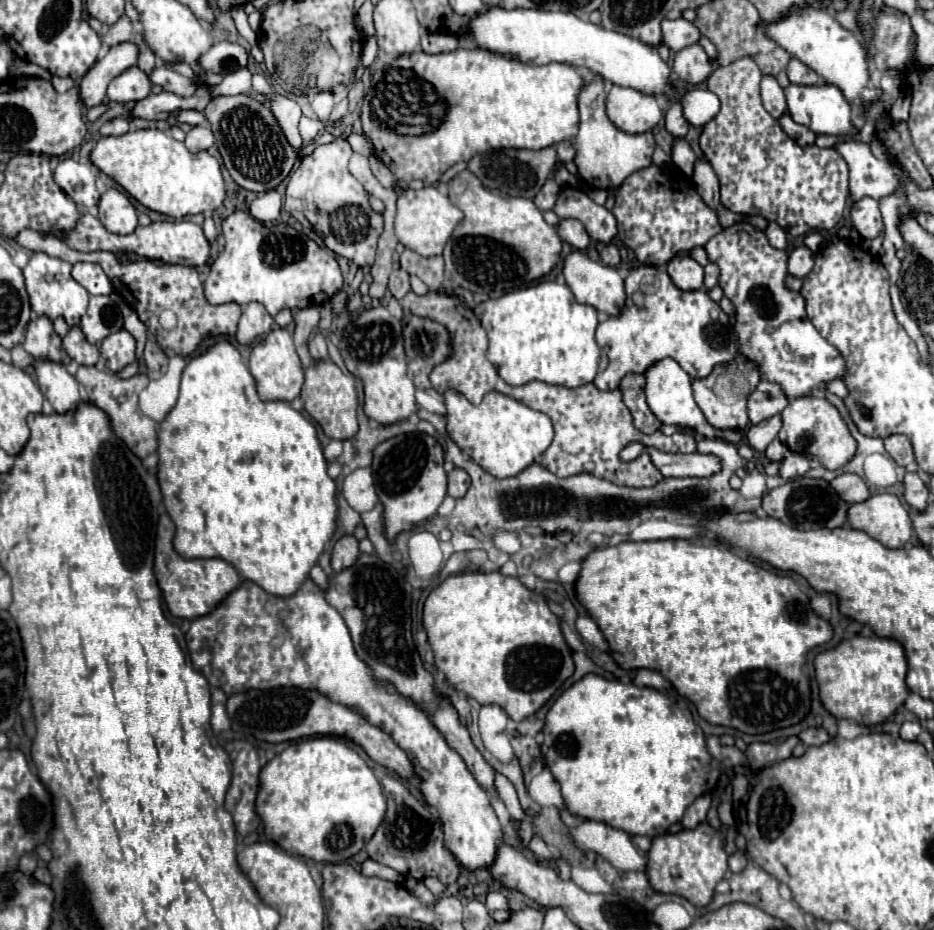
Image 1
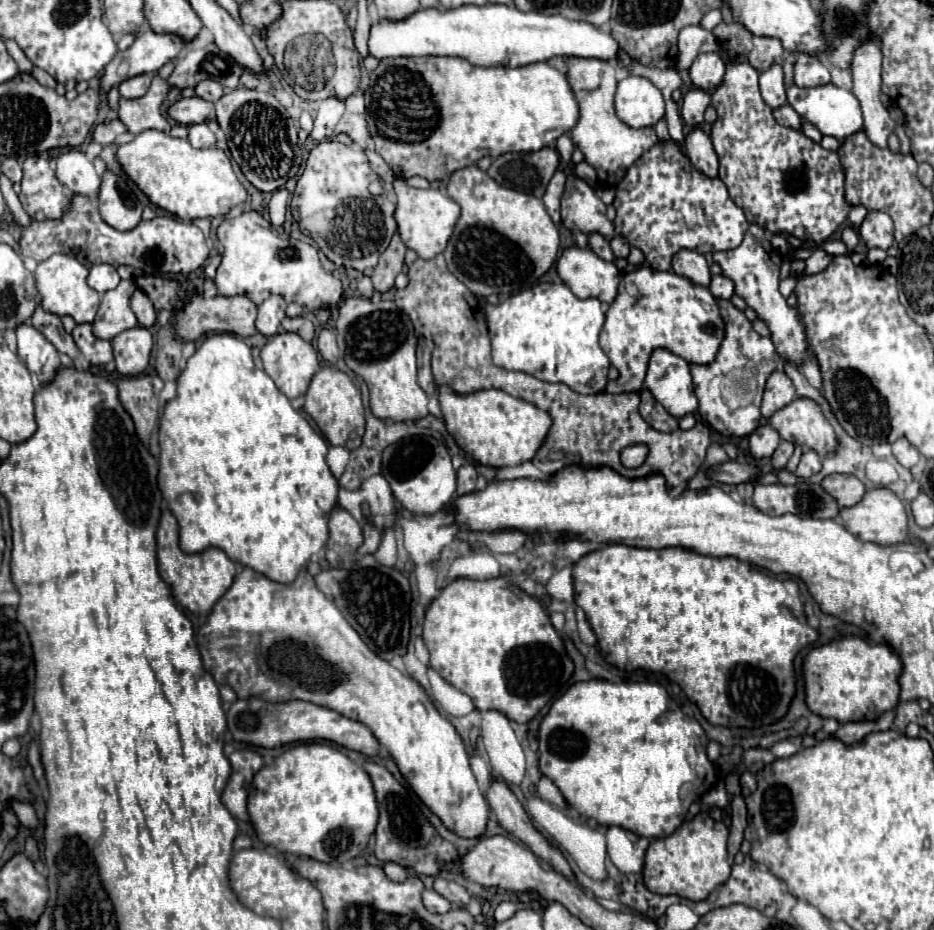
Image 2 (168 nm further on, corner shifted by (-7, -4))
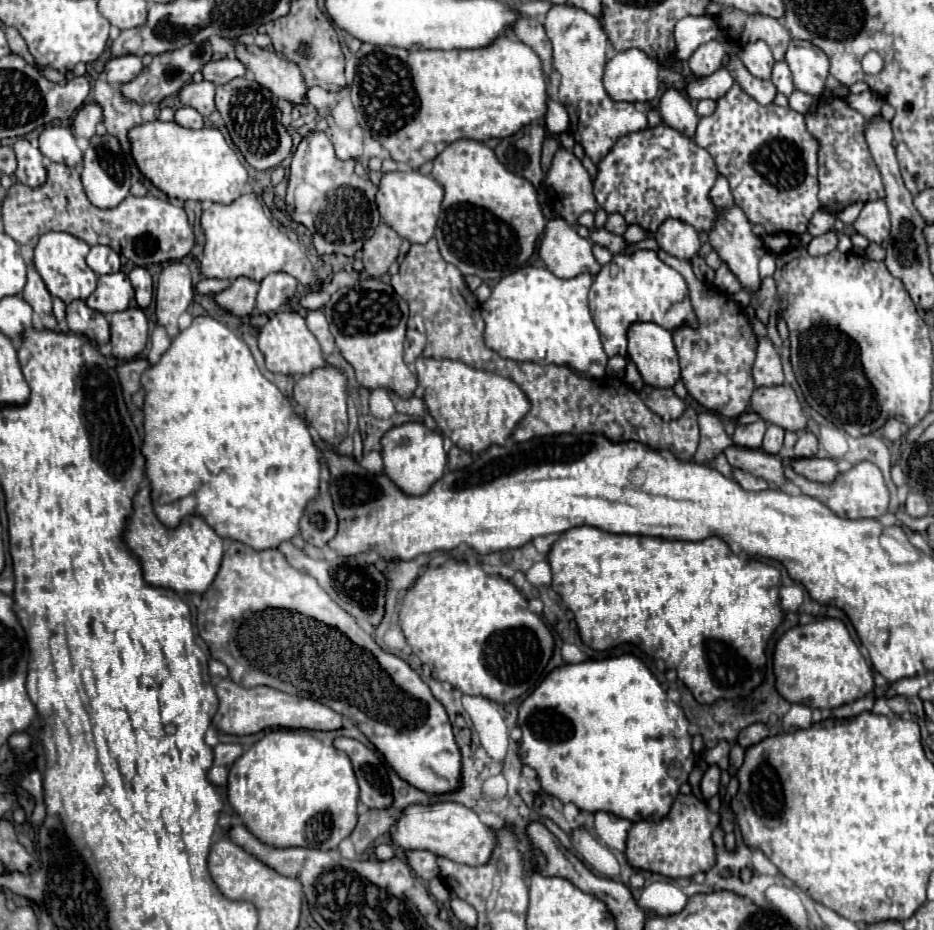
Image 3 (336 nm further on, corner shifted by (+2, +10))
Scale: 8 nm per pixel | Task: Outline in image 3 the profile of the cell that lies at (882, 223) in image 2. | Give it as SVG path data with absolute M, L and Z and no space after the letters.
M874 200L866 202L860 216L852 224L858 234L868 238L870 242L882 244L888 234L890 234L890 218L888 218L888 208L884 200Z

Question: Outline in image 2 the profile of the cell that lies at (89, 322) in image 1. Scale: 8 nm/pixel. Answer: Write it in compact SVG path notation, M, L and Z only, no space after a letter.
M121 280L117 288L103 296L99 312L93 320L93 334L97 338L111 340L119 332L137 326L137 318L129 306L129 298L135 290L137 288L133 280Z

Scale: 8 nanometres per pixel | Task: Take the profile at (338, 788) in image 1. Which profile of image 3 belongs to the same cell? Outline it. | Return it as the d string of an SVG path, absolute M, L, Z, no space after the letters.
M272 730L232 764L228 774L228 802L244 826L268 846L332 850L338 848L338 844L350 836L356 826L358 782L354 778L350 760L334 746L322 744L306 730Z

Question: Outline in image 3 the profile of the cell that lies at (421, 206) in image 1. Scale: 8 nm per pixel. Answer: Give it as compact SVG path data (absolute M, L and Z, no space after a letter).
M418 170L388 172L382 176L378 184L376 204L378 204L378 212L382 220L392 230L396 230L400 238L412 244L426 244L434 236L434 230L436 230L442 196L444 196L444 190L432 176L424 176Z

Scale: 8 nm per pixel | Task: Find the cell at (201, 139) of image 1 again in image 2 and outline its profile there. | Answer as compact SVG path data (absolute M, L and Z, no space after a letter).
M207 124L189 126L189 138L187 140L193 148L213 148L215 146L215 134L209 130Z

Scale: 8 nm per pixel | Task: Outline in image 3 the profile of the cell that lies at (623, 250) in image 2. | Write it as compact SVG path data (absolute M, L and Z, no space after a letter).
M610 214L604 228L606 228L608 232L612 232L612 234L624 234L626 228L628 228L628 224L626 224L626 220L622 218L622 214Z

